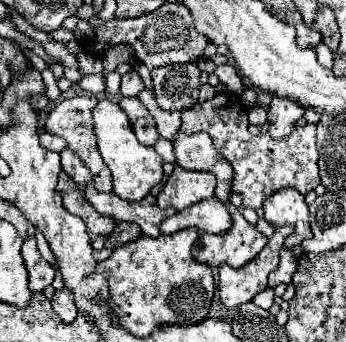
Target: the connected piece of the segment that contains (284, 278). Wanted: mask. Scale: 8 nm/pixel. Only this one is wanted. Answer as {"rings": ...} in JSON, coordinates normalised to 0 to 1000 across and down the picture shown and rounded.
{"rings":[[[818,728],[818,734],[812,734],[806,781],[777,804],[777,827],[772,827],[772,839],[801,839],[806,827],[835,833],[847,798],[853,798],[853,787],[858,787],[858,763],[853,763],[853,751],[847,751],[847,734]]]}

